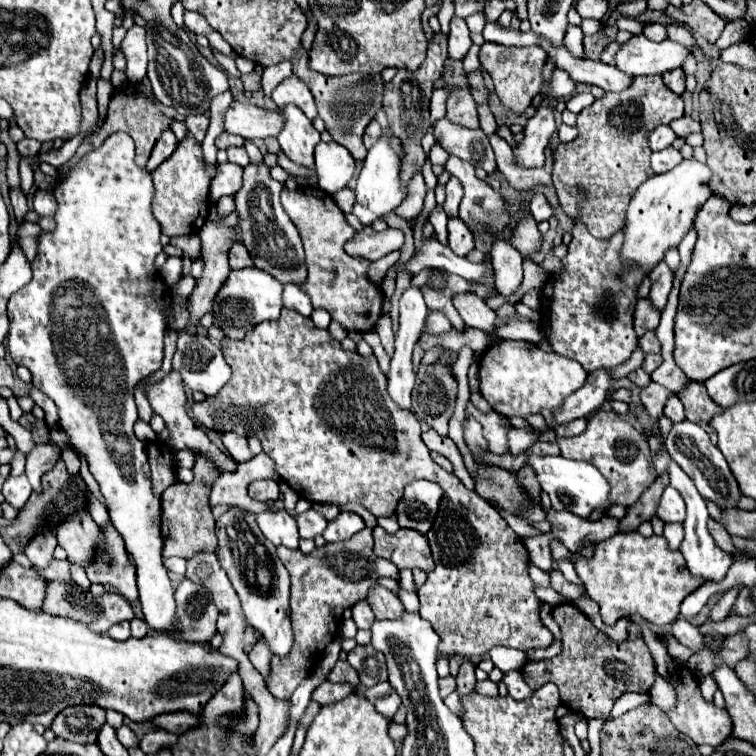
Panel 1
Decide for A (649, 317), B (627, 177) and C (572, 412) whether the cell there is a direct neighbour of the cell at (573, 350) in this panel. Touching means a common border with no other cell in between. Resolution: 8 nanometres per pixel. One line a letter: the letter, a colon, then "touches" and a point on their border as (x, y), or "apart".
A: touches (632, 319)
B: touches (594, 235)
C: touches (598, 368)

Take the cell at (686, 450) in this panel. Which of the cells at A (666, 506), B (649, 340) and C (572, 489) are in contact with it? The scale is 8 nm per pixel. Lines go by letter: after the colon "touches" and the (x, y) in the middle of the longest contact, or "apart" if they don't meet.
A: apart
B: apart
C: apart

